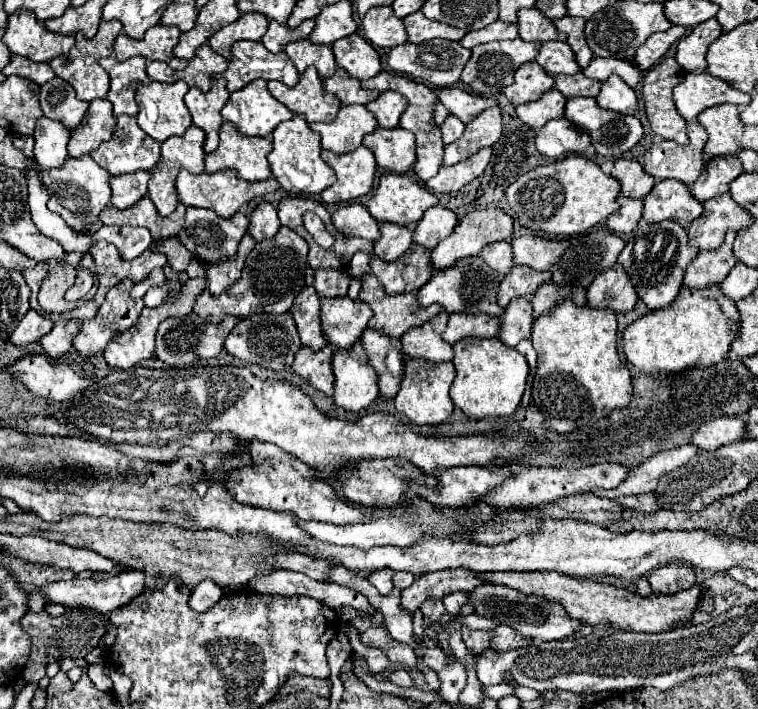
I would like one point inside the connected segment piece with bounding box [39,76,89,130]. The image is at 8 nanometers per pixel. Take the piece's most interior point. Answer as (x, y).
(58, 101)

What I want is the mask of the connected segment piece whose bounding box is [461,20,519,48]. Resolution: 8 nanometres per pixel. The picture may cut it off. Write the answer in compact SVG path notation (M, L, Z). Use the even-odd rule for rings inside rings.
M497 20L481 30L473 30L473 32L467 32L465 38L461 40L461 46L463 48L473 48L477 44L485 44L485 42L491 42L491 40L513 40L517 38L517 24L509 24L509 22L503 22L503 20Z

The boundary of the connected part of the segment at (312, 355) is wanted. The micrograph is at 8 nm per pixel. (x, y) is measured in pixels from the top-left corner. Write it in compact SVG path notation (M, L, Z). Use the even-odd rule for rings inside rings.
M301 346L295 354L295 360L291 368L305 380L309 380L317 390L321 390L327 396L333 396L333 368L331 368L333 350L329 346L321 348L319 352L313 352L307 346Z

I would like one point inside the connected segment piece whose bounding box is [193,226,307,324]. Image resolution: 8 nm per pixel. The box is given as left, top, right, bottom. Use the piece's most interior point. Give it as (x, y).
(274, 273)

